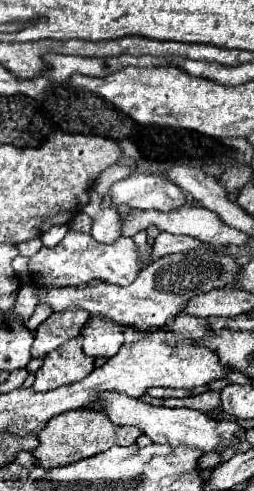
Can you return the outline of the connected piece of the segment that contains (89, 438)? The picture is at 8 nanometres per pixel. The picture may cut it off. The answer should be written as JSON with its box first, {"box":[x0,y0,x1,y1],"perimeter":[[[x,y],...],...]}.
{"box":[32,410,142,468],"perimeter":[[[70,410],[62,412],[46,422],[46,426],[36,434],[38,446],[32,452],[36,462],[42,464],[42,468],[54,468],[54,466],[66,466],[90,456],[96,456],[100,452],[106,452],[112,446],[132,446],[136,438],[142,432],[134,426],[116,426],[106,420],[106,414],[92,412],[92,410]]]}

